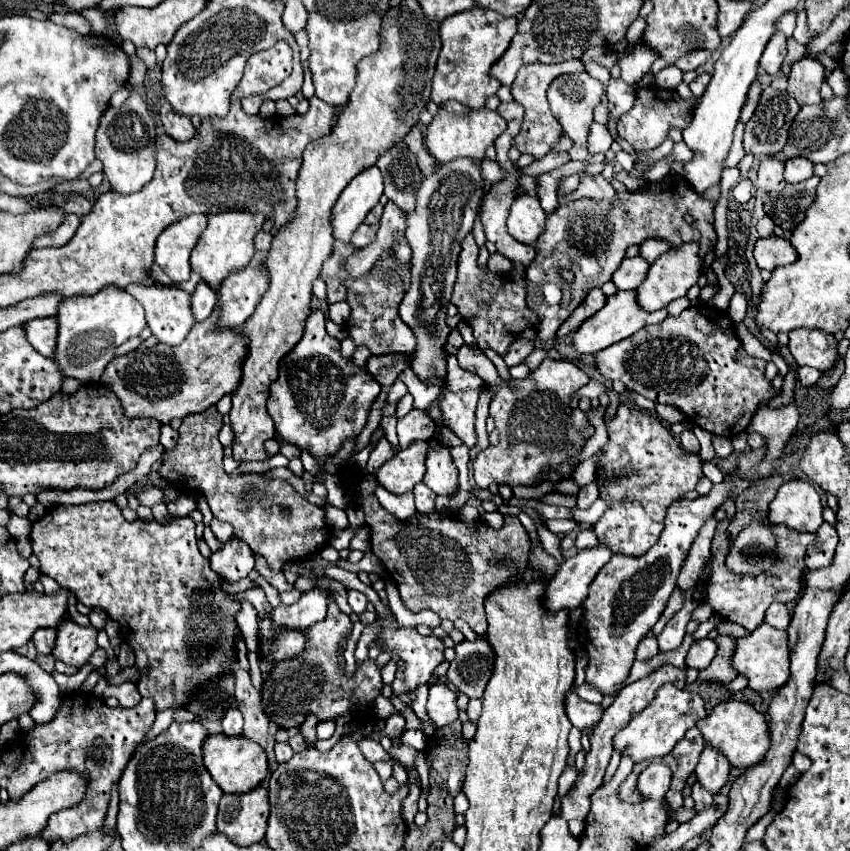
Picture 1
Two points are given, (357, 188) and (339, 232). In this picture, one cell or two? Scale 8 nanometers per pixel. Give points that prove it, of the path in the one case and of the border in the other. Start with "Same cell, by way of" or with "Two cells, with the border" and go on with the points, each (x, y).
Same cell, by way of (354, 210)

